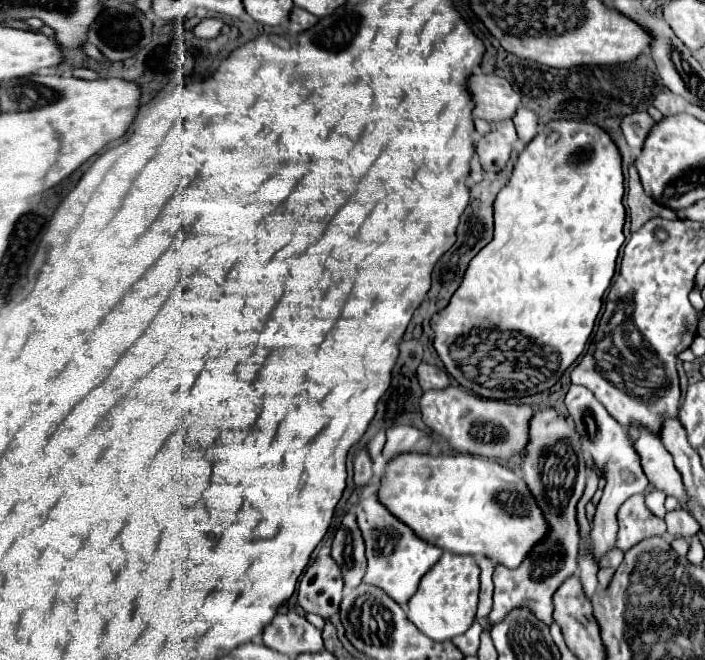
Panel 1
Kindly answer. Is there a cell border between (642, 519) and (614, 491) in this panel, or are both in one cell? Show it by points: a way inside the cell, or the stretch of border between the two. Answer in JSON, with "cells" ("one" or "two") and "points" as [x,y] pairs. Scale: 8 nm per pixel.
{"cells":"two","points":[[614,549],[616,535],[619,529],[617,512],[619,511],[621,504],[623,504],[623,502],[626,502],[631,496],[645,493]]}

